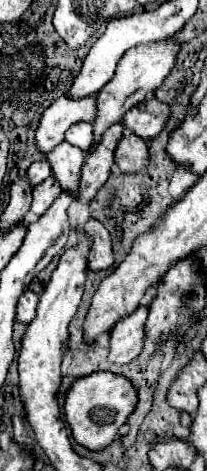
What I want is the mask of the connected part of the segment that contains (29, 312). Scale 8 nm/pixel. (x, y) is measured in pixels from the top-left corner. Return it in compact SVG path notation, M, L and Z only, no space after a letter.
M25 291L17 303L17 321L23 325L29 325L29 321L33 321L33 317L37 315L37 301L39 297L33 291Z

